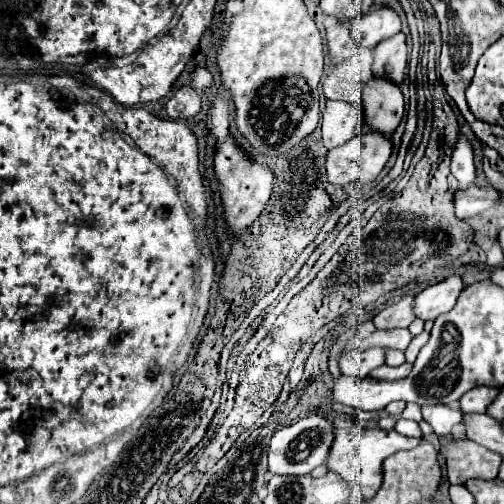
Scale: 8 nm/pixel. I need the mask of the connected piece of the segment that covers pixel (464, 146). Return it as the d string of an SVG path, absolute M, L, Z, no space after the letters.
M460 135L456 141L450 169L452 169L452 175L460 183L460 189L468 189L468 187L476 185L476 167L472 161L472 145L464 135Z

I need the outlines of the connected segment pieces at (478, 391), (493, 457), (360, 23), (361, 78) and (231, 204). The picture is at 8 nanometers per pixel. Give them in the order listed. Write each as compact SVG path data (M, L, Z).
M474 387L460 399L460 409L464 413L486 413L488 405L498 397L498 387Z
M452 439L444 447L448 481L464 483L466 479L496 479L502 457L470 439Z
M370 7L370 11L352 25L352 37L362 47L376 47L382 39L396 33L400 33L400 17L392 7Z
M346 59L340 61L324 79L322 89L326 99L348 101L360 105L360 95L372 77L372 59Z
M228 133L224 143L220 143L216 155L214 155L214 171L220 181L220 195L224 205L224 215L230 231L234 235L242 233L248 225L254 223L254 219L264 211L266 201L272 193L274 175L272 169L266 163L258 163L254 159L248 159L248 153L236 145L234 137Z

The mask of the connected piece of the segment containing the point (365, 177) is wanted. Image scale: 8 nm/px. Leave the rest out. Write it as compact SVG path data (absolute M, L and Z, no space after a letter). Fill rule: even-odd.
M376 131L358 133L348 143L334 147L332 151L326 153L328 181L334 183L334 185L346 185L346 183L352 183L352 181L358 181L358 183L364 183L364 185L372 183L378 177L378 173L384 169L390 153L392 153L392 141L386 135L376 133Z

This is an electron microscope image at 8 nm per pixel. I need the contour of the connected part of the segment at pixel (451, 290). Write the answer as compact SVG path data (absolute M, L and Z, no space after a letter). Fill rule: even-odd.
M460 275L446 277L444 281L426 287L416 297L416 303L414 303L416 317L428 321L428 319L436 319L438 315L450 311L456 305L456 301L458 301L460 293L464 291L464 287L466 285L464 285Z

